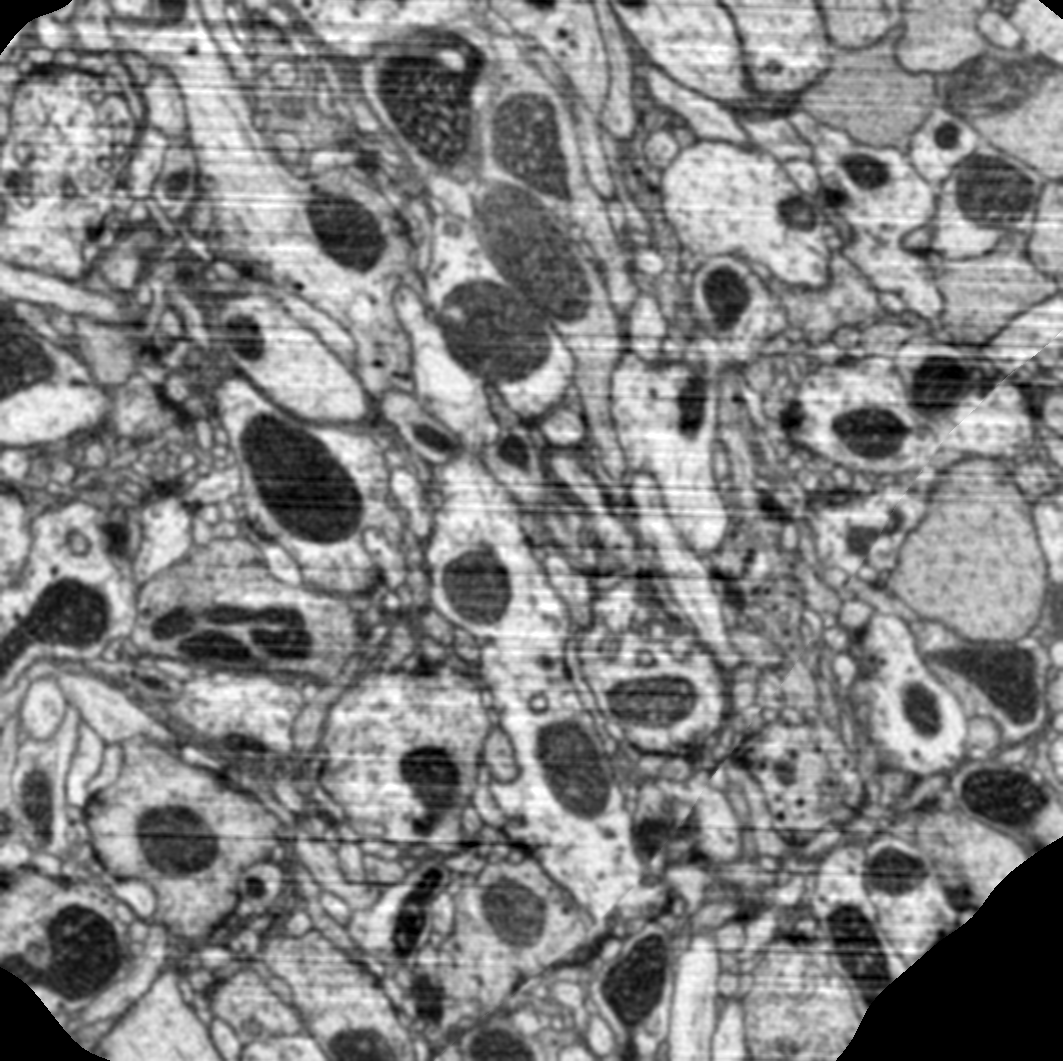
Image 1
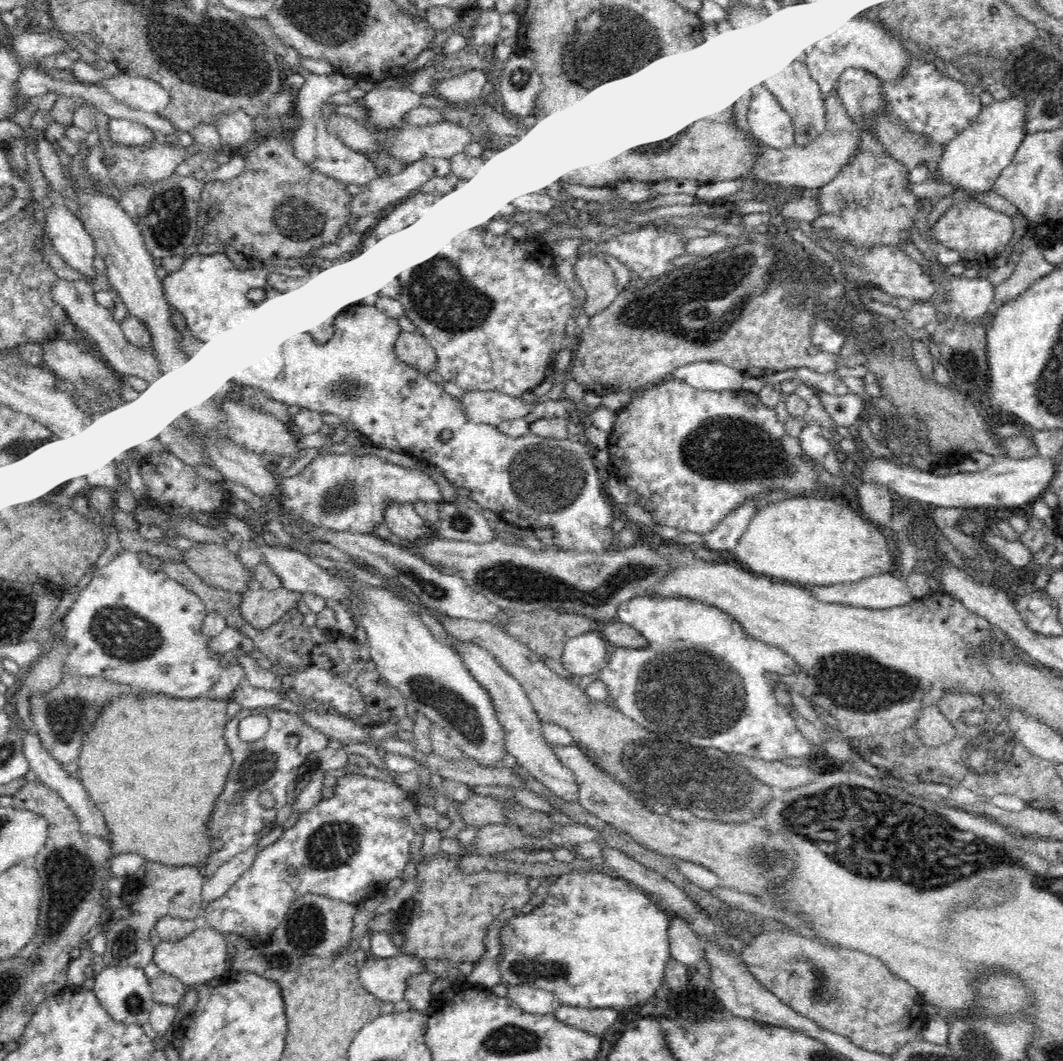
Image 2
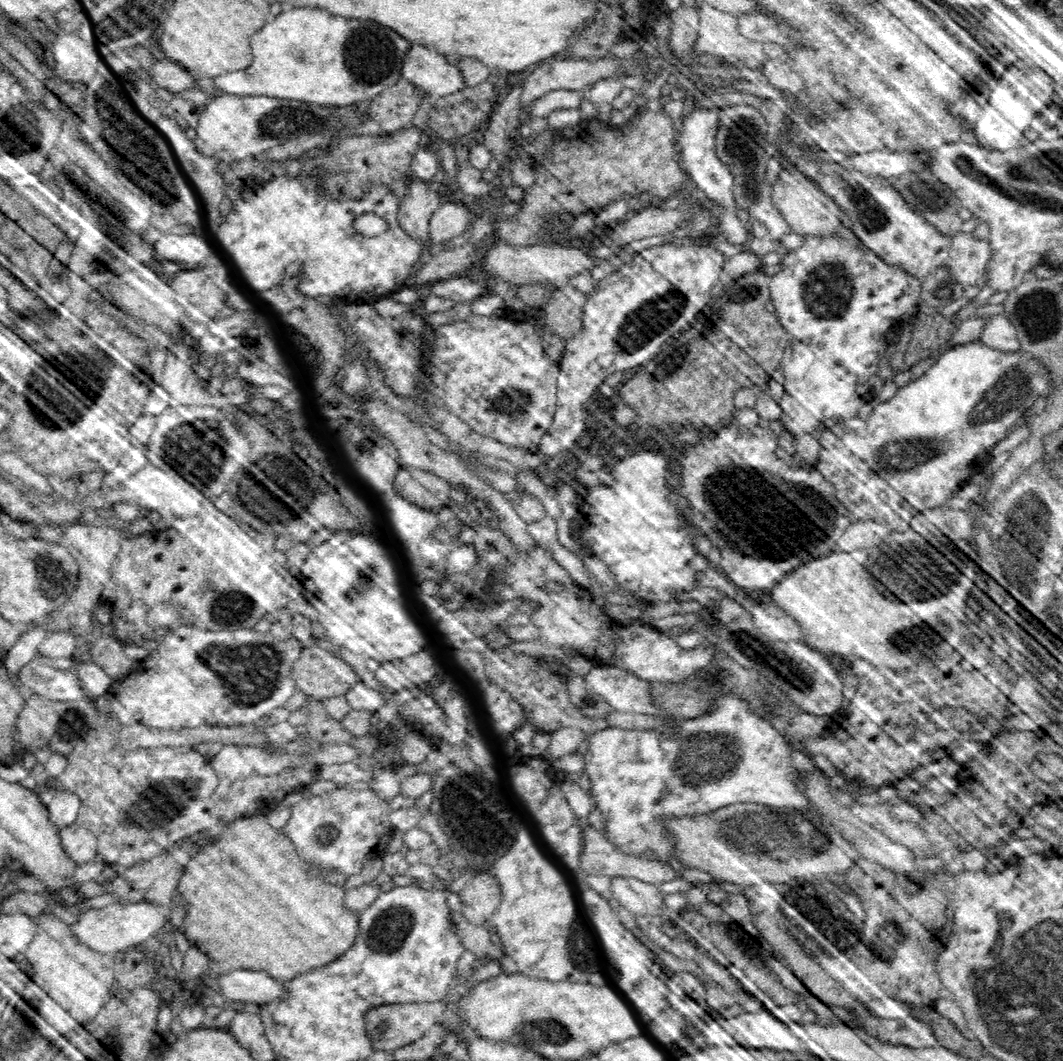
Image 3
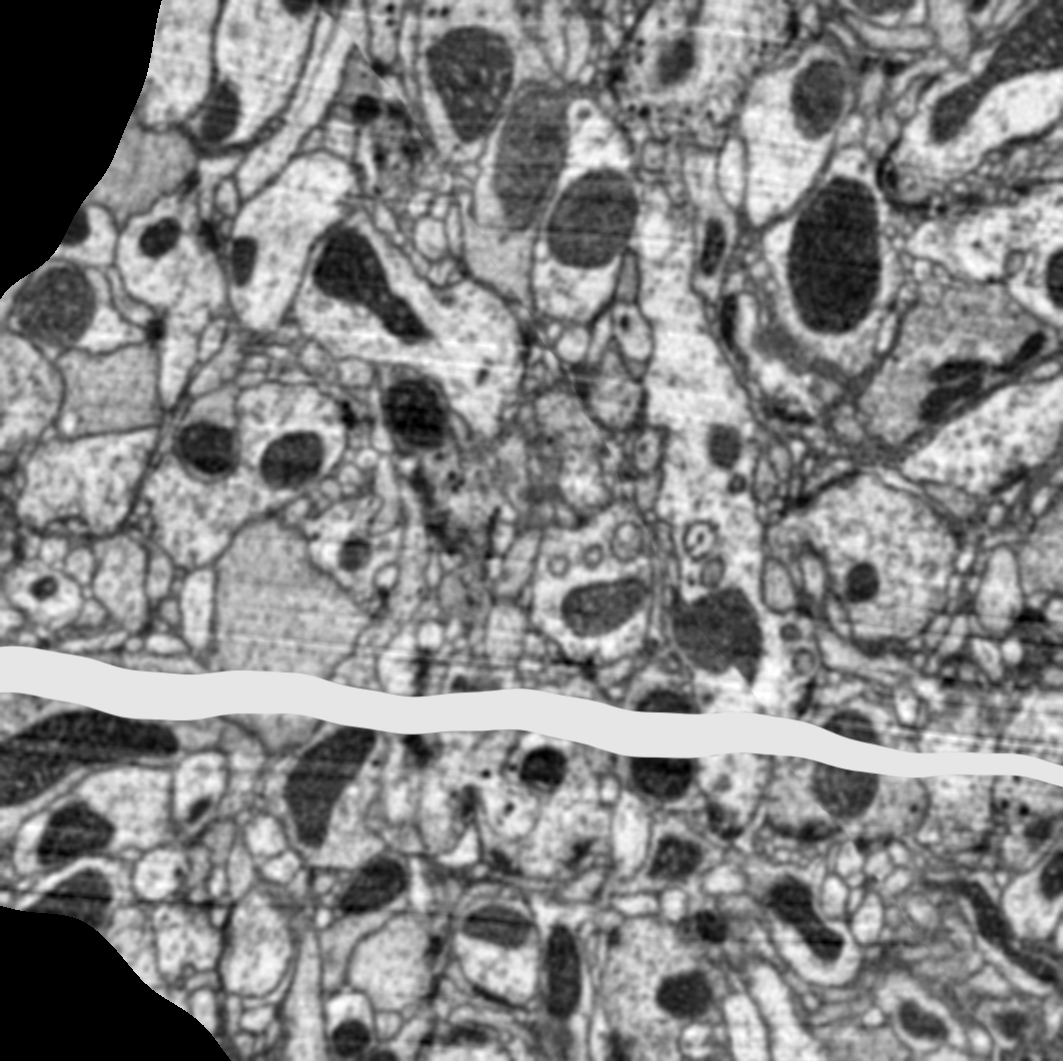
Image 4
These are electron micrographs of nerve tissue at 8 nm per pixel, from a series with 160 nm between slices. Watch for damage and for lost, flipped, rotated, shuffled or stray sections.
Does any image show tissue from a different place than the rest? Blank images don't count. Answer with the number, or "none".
none

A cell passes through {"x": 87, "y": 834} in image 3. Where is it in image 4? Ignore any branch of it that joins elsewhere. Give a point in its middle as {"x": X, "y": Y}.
{"x": 265, "y": 834}

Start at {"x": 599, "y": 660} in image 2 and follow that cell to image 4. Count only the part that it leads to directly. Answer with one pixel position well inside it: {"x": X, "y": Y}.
{"x": 572, "y": 347}

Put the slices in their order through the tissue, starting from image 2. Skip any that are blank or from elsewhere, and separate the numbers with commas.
2, 1, 4, 3

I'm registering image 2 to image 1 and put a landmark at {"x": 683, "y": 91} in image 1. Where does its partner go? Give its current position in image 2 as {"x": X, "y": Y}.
{"x": 689, "y": 1002}

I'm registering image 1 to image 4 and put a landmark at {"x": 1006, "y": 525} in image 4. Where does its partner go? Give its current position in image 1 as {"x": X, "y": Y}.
{"x": 263, "y": 784}

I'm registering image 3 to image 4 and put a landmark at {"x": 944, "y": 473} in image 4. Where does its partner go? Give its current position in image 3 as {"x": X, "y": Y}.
{"x": 586, "y": 343}

